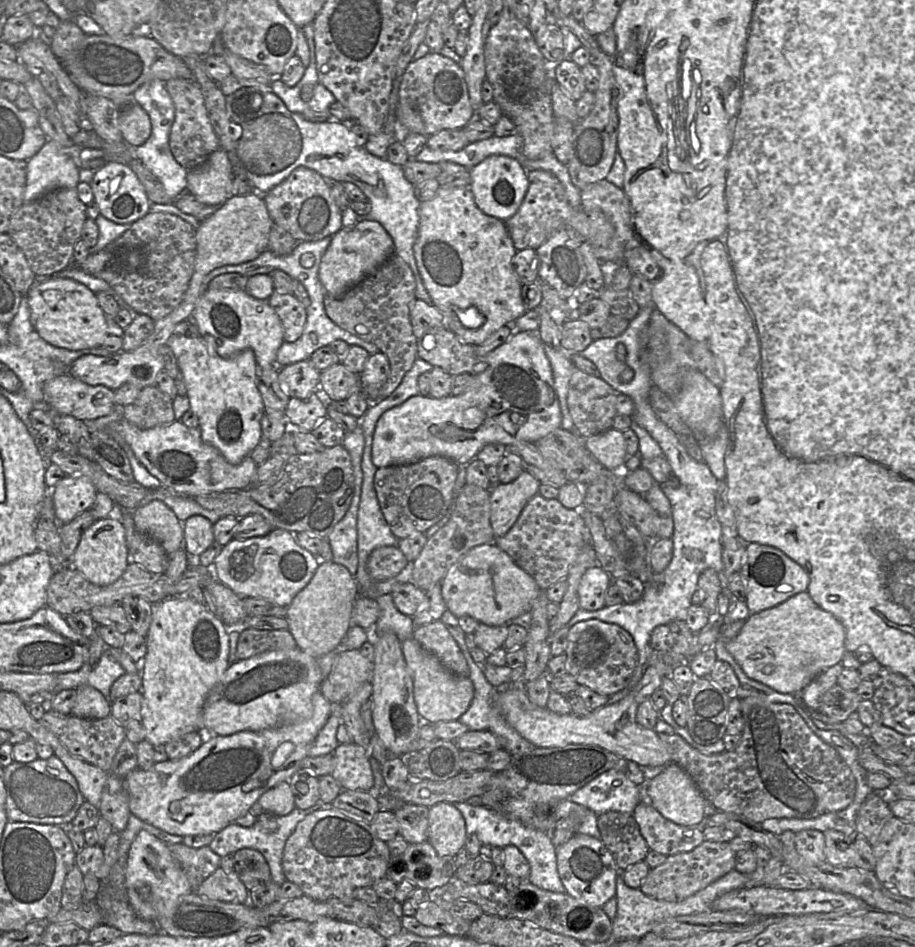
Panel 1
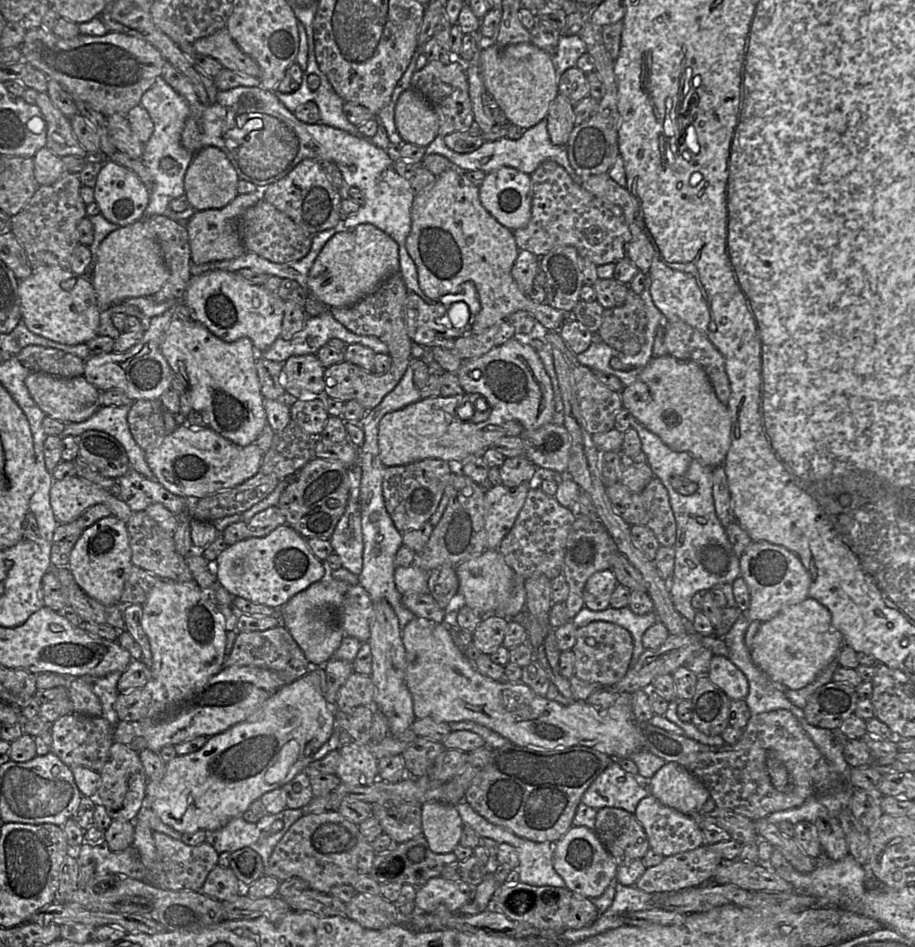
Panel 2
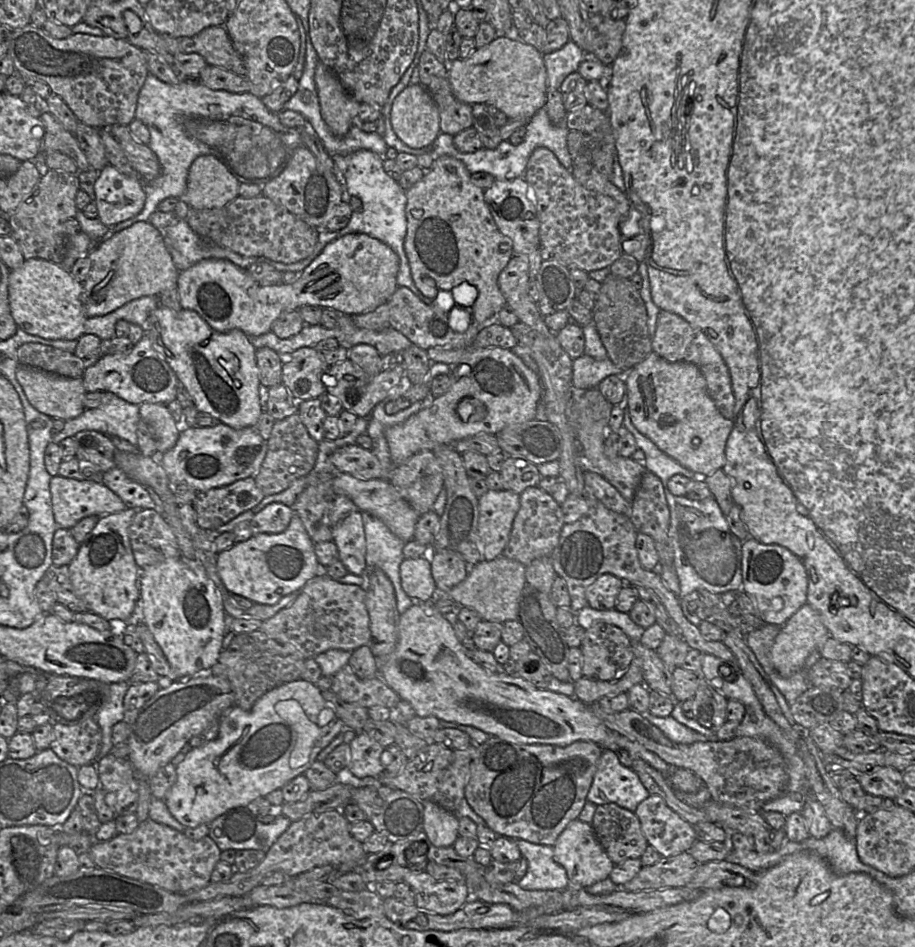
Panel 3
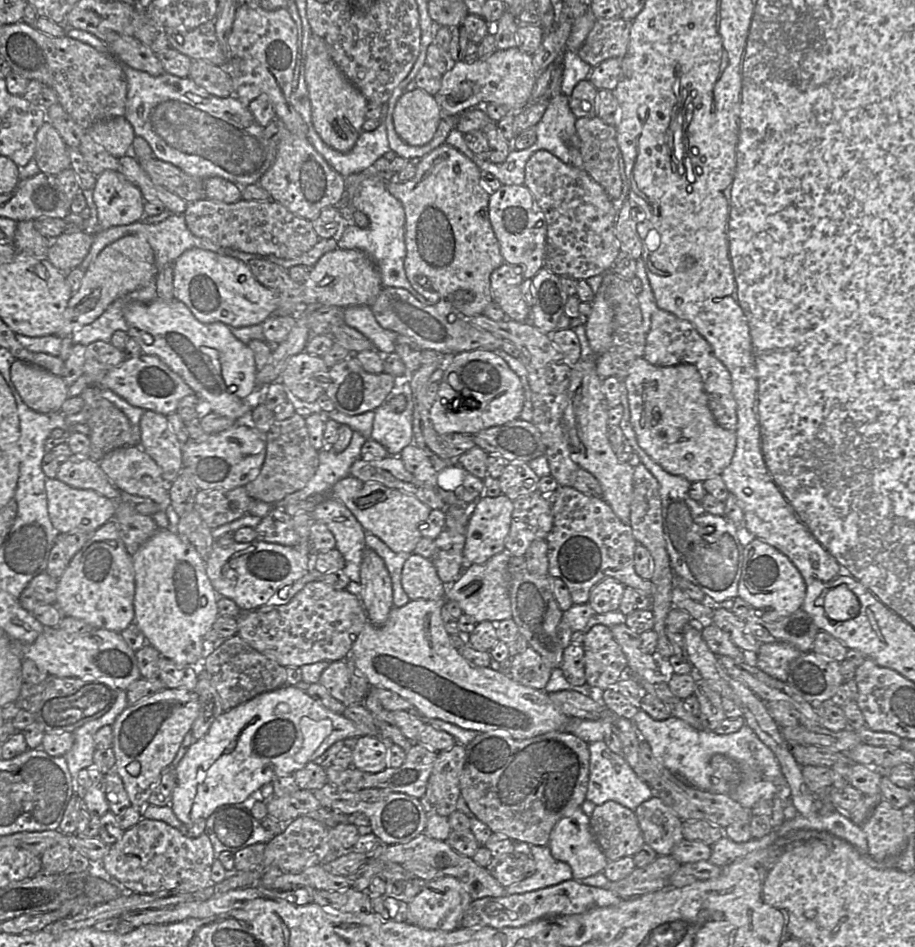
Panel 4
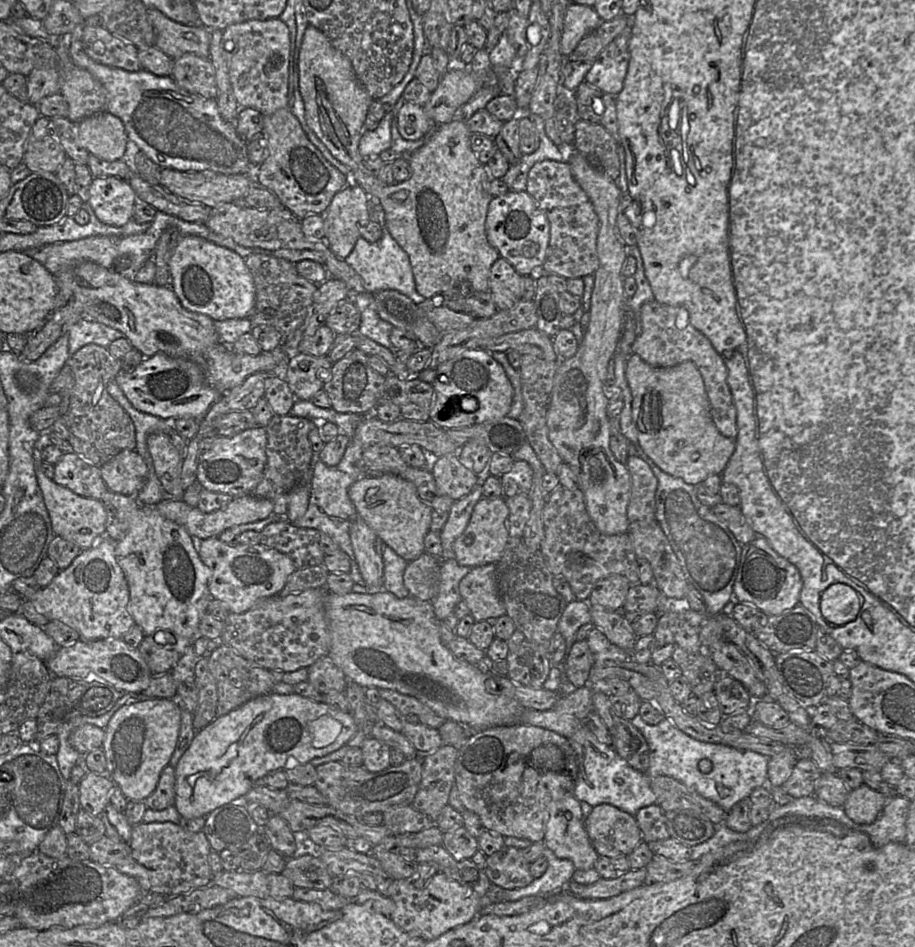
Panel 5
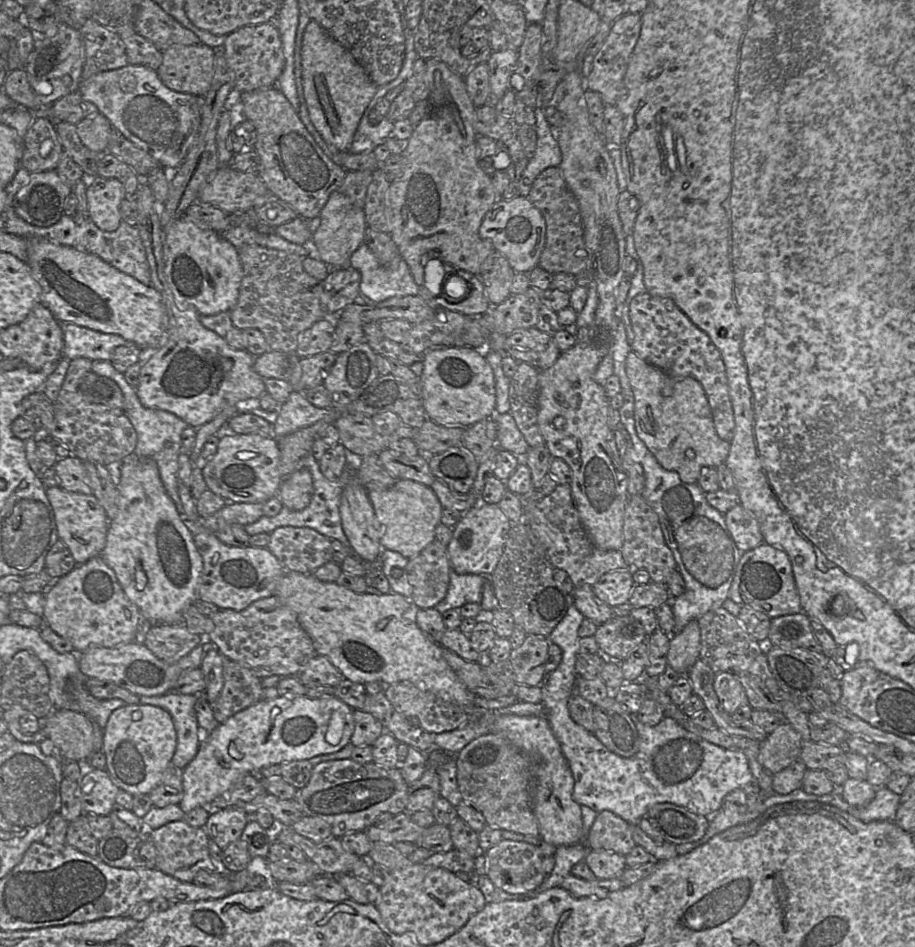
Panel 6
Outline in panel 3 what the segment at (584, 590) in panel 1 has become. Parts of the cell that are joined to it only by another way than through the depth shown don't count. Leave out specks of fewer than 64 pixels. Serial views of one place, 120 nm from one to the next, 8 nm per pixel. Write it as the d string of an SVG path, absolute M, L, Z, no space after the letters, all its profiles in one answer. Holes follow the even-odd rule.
M602 574L586 589L588 605L596 610L613 609L624 584L623 580L613 574Z

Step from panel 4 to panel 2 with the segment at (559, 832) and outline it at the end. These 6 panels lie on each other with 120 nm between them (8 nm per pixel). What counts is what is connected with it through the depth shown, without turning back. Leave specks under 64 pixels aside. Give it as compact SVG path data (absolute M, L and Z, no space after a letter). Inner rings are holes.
M572 826L554 844L553 867L565 881L566 888L593 899L601 896L609 884L616 881L618 865L593 830L586 826Z

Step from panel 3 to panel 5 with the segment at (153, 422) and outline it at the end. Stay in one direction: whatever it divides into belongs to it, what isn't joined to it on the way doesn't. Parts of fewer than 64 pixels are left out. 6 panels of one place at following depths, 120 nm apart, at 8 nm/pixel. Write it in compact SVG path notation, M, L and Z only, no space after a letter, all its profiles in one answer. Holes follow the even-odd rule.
M153 433L147 437L147 448L155 473L164 490L175 500L182 500L185 490L181 484L183 458L171 441L170 434Z

